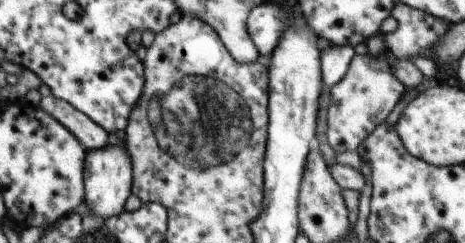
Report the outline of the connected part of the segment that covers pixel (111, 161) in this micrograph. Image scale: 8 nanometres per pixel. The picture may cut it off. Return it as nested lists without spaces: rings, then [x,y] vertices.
[[[113,143],[100,150],[87,150],[84,160],[84,203],[91,214],[100,218],[115,217],[125,211],[132,189],[132,160],[124,150],[124,143]]]

